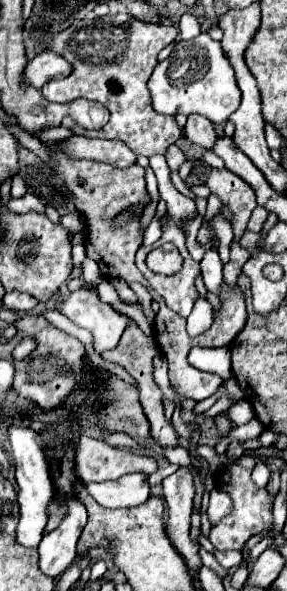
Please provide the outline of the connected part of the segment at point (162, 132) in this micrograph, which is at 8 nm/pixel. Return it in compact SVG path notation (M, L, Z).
M107 16L103 24L99 18L91 26L69 26L59 34L49 30L41 32L39 44L41 50L53 50L61 54L67 62L71 62L73 72L67 78L49 82L41 88L43 96L53 102L71 102L75 98L89 98L101 102L111 118L101 130L83 130L73 120L65 120L63 126L73 134L85 136L101 136L101 138L117 138L127 142L127 146L143 156L165 154L169 146L173 146L181 136L181 126L173 116L157 114L149 102L147 82L157 66L159 52L169 46L177 38L175 26L163 24L147 24L137 18L119 20L121 16Z

